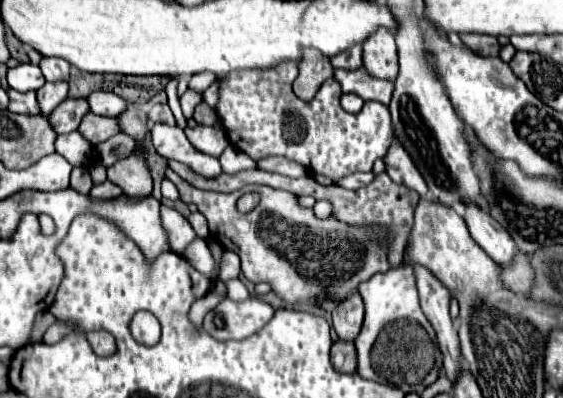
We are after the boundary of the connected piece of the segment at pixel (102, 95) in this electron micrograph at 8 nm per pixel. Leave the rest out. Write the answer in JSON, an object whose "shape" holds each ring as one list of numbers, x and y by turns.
{"shape":[[94,91,86,97,86,101,92,113,106,115,106,117,116,117,126,107,126,101,122,97,106,91]]}

